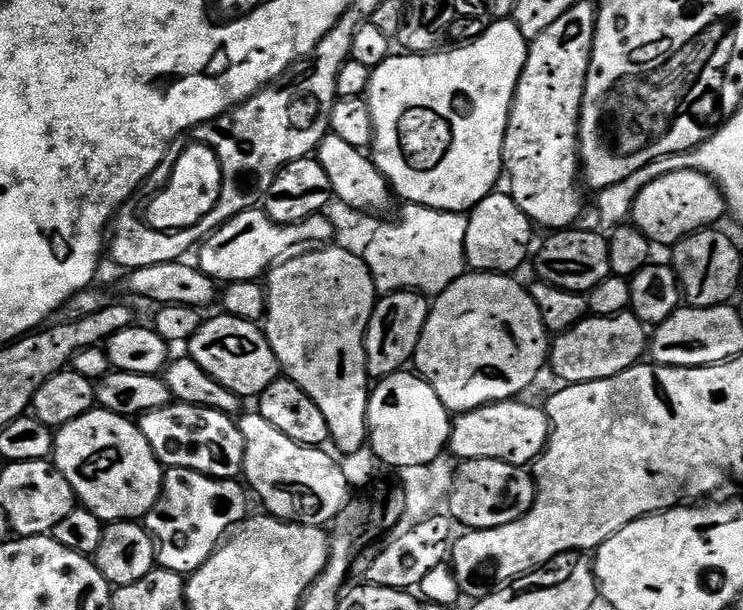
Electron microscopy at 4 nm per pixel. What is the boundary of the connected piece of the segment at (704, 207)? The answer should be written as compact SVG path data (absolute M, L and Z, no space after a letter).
M680 166L675 172L654 178L650 186L641 190L632 207L630 220L653 245L674 246L690 234L719 225L723 216L726 216L726 205L720 187L706 174Z

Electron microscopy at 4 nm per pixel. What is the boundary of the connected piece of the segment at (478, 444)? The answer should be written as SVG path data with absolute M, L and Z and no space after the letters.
M523 399L503 400L497 404L487 404L478 410L459 413L453 419L452 433L448 439L447 451L457 456L457 461L466 460L493 460L506 462L515 468L528 468L535 465L536 459L544 453L548 445L548 436L552 432L552 423L548 421L548 413L543 407L536 404L523 404Z

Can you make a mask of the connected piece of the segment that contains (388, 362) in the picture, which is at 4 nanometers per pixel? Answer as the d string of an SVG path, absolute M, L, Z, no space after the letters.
M389 292L377 299L364 339L366 366L373 381L379 382L396 372L405 371L413 363L429 307L429 297L418 292Z

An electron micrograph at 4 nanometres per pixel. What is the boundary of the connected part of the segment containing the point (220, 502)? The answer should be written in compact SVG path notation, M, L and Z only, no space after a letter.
M189 468L167 469L160 497L142 520L157 543L159 567L181 574L197 572L216 553L225 537L249 519L248 496L250 500L249 489L239 479L219 480Z

